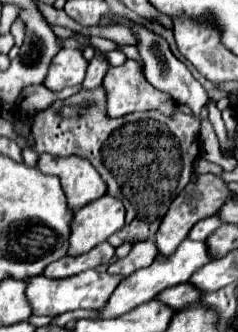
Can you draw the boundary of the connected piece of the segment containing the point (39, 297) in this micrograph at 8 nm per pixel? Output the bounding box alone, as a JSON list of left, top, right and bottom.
[25,270,121,316]

